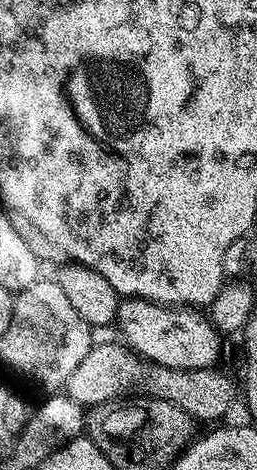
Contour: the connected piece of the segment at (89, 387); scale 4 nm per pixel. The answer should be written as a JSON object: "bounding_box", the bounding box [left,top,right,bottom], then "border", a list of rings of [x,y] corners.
{"bounding_box":[65,342,233,421],"border":[[[119,342],[92,345],[84,361],[70,375],[65,385],[66,393],[84,406],[94,406],[120,398],[147,398],[173,402],[181,406],[196,421],[215,420],[221,417],[233,400],[233,384],[220,369],[182,371],[165,367],[144,359],[139,353]]]}

